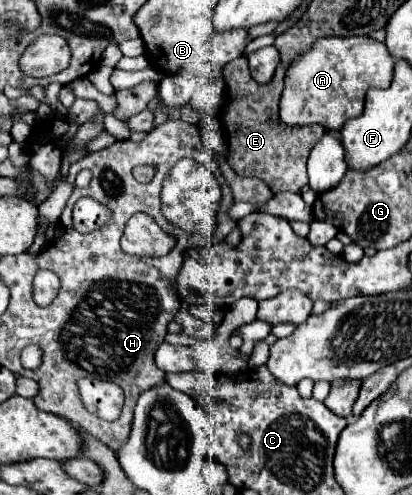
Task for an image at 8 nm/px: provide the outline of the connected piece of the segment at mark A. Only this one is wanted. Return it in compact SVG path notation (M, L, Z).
M322 37L286 69L280 119L286 125L320 123L330 131L340 131L348 119L362 113L366 91L370 87L390 87L392 75L394 59L384 43L372 37Z

